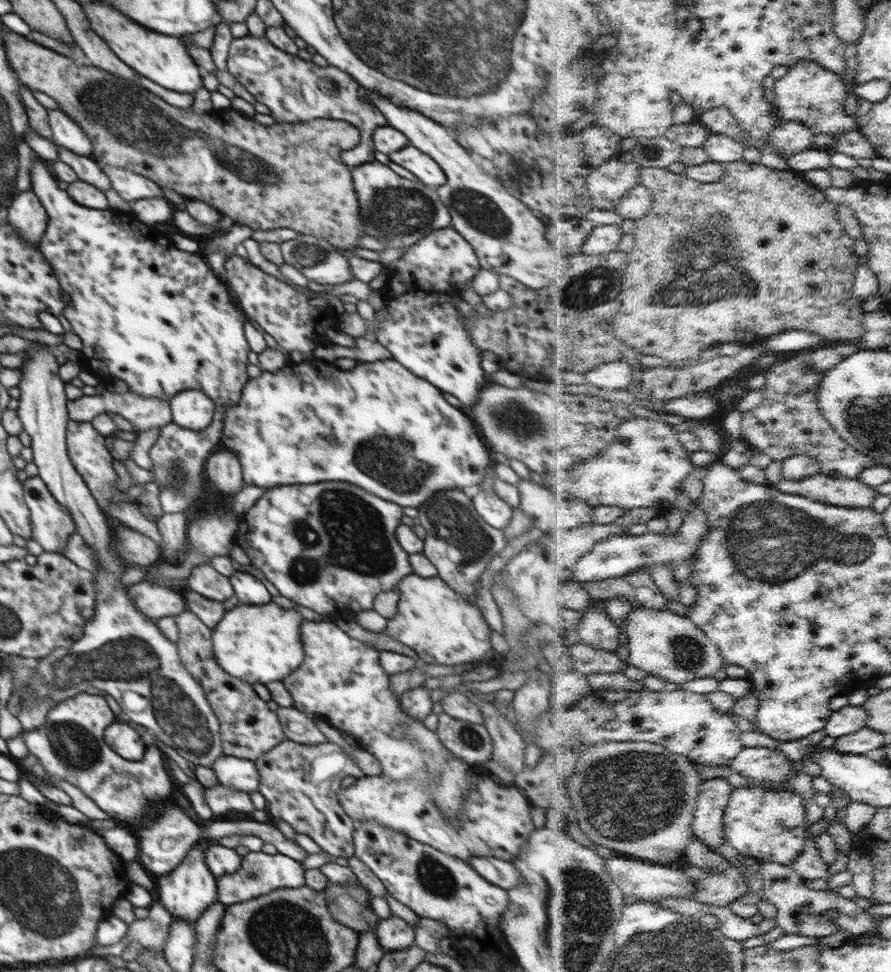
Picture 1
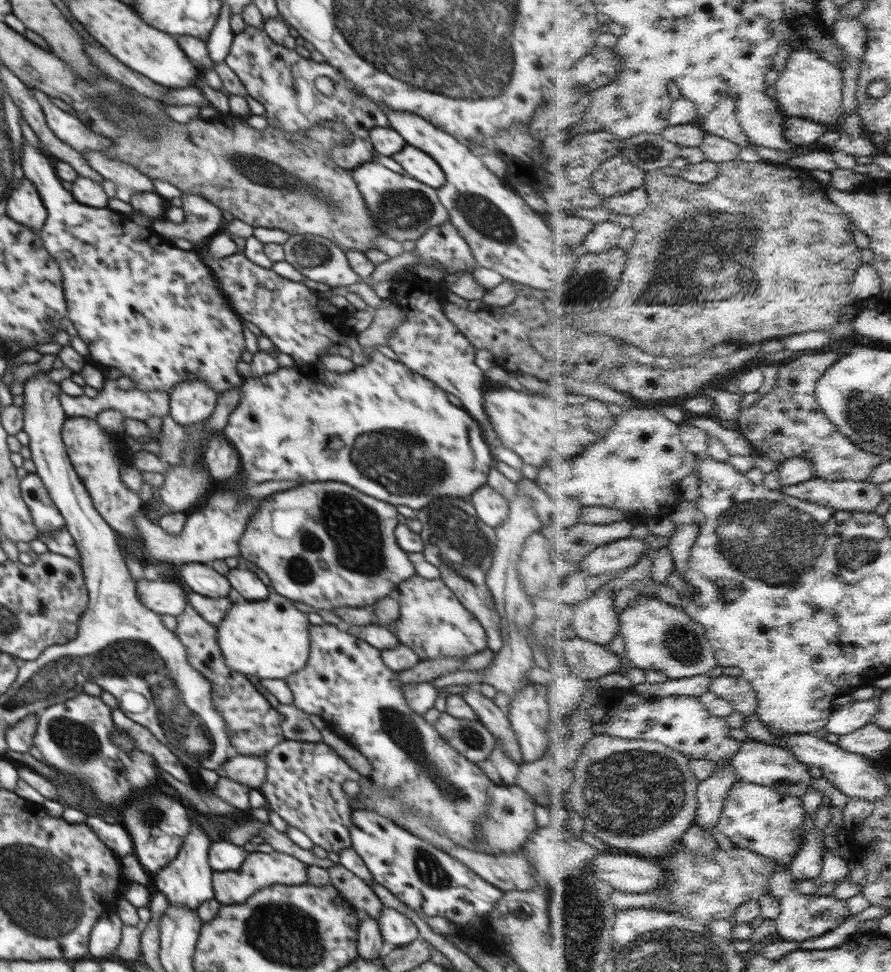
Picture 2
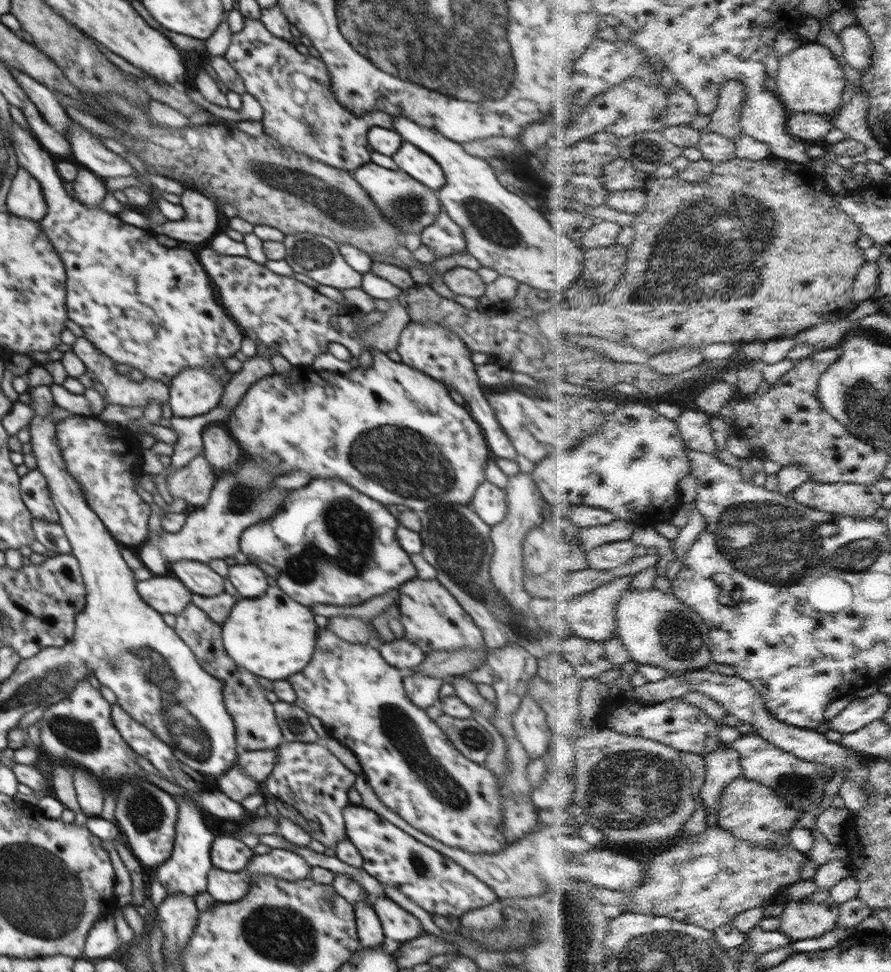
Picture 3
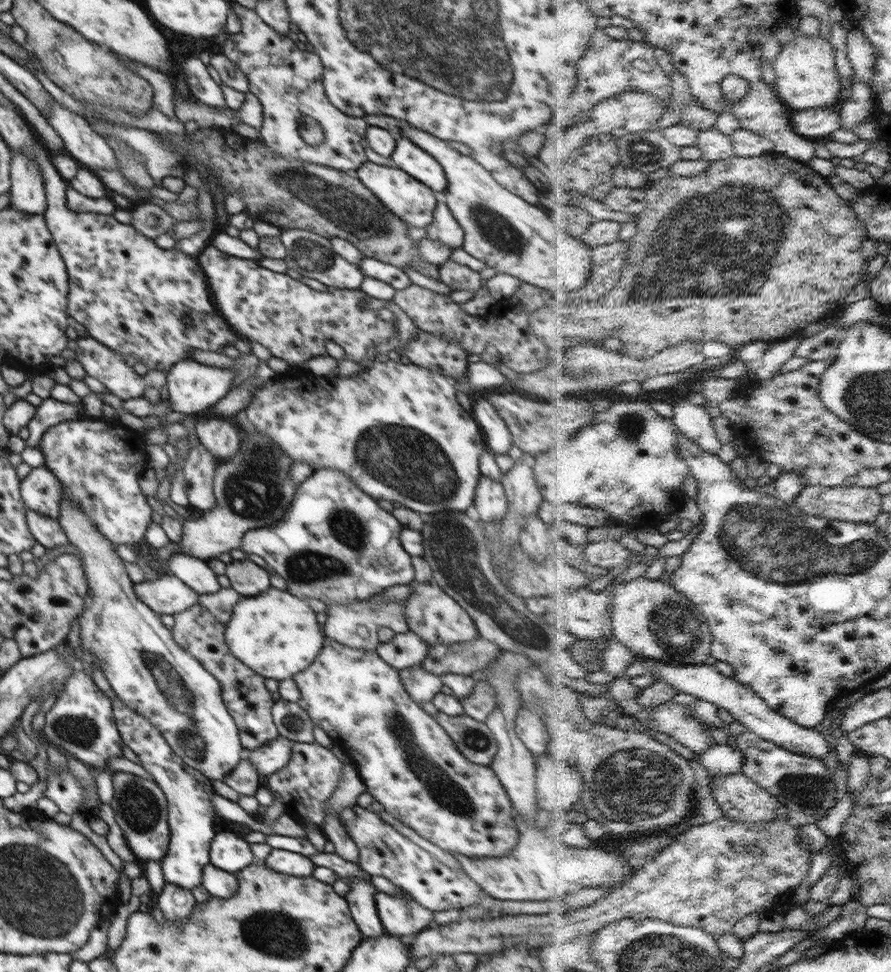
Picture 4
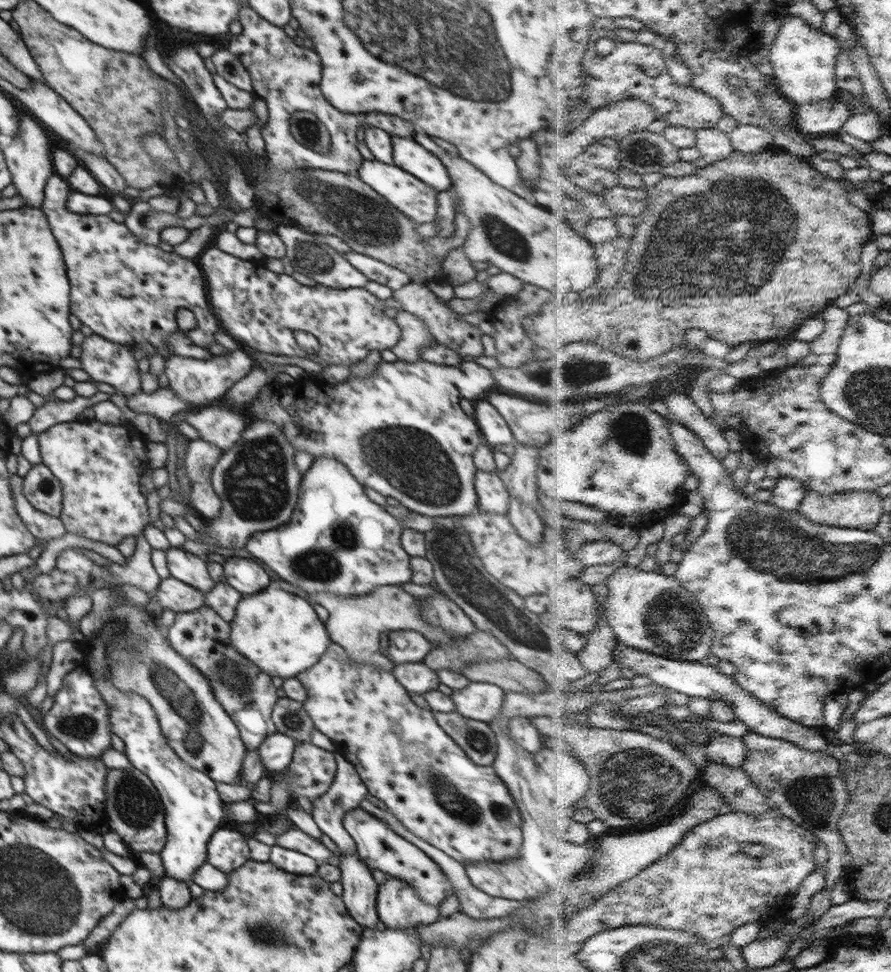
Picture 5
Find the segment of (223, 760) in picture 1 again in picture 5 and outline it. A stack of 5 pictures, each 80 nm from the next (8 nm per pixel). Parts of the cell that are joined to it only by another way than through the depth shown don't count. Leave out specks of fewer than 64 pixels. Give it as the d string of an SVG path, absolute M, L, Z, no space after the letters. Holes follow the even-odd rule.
M281 732L268 735L257 748L266 772L284 772L292 762L295 746L296 741Z

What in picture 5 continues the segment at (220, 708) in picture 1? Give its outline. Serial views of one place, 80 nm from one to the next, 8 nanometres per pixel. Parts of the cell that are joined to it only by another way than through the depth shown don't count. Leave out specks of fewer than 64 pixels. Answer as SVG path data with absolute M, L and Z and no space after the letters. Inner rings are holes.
M204 605L192 612L177 612L174 624L168 628L166 637L178 654L184 655L193 667L196 667L202 674L205 674L209 678L214 696L238 727L246 750L254 750L262 744L262 741L268 735L277 732L272 718L272 711L278 700L278 696L276 695L277 688L272 685L272 676L264 674L262 670L254 666L247 658L244 658L231 645L229 639L230 631L231 623L224 620L208 605Z

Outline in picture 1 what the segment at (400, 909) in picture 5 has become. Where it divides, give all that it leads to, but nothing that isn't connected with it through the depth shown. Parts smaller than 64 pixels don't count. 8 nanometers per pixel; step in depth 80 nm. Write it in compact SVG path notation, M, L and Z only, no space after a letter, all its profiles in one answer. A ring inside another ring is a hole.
M394 914L390 919L380 920L375 933L383 950L404 950L415 944L415 927Z

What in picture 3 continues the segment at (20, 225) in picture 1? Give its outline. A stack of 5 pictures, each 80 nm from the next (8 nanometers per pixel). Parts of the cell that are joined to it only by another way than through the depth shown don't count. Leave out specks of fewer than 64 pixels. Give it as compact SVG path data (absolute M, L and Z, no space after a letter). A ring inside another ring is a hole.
M23 166L17 167L4 209L33 221L40 221L46 216L47 204L40 183Z

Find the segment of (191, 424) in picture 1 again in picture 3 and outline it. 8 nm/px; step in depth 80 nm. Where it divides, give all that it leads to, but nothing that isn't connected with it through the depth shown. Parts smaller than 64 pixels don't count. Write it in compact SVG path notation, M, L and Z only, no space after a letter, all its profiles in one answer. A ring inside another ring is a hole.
M186 367L171 380L169 403L173 416L192 418L216 408L226 382L198 367Z

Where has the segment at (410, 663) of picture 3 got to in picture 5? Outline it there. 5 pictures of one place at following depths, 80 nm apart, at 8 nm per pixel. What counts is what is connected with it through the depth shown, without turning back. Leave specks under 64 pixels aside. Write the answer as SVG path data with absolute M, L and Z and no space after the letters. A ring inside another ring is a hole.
M394 630L389 631L389 648L383 656L394 665L421 662L432 648L432 643L418 631Z

